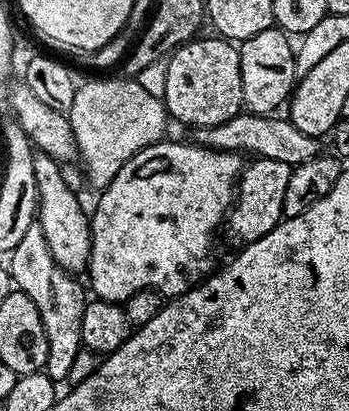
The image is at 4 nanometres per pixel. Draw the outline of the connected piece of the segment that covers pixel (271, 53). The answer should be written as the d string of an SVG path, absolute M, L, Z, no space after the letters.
M277 27L260 31L260 35L252 35L252 39L241 42L240 83L242 84L242 104L251 113L273 114L287 104L296 84L294 67L295 46L290 45L291 38Z

